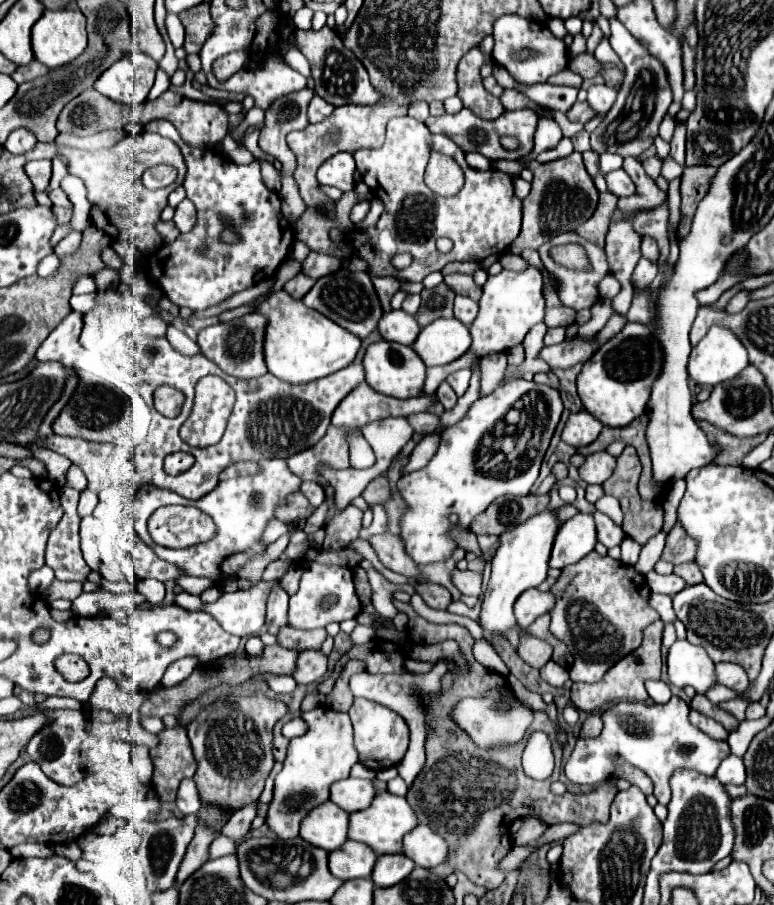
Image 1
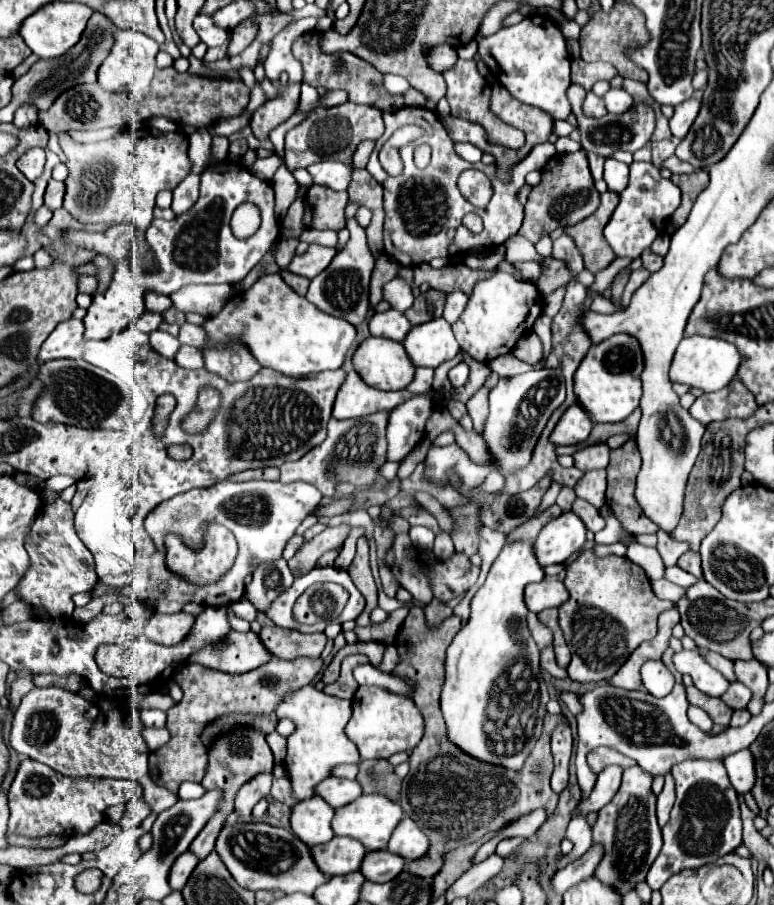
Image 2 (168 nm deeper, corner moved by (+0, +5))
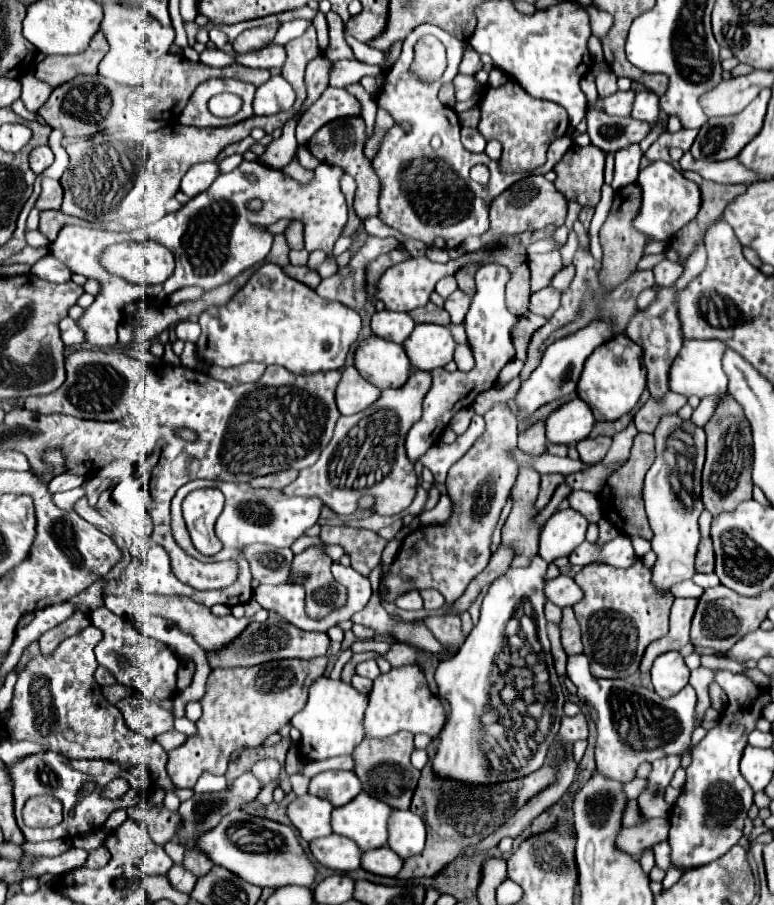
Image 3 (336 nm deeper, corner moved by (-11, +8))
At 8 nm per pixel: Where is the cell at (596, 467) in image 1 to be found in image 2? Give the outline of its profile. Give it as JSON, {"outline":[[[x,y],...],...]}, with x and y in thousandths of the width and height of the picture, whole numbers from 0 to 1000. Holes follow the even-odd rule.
{"outline":[[[783,490],[755,494],[742,501],[742,514],[755,523],[767,520],[767,518],[783,518],[786,516],[786,501],[788,501],[788,494]]]}

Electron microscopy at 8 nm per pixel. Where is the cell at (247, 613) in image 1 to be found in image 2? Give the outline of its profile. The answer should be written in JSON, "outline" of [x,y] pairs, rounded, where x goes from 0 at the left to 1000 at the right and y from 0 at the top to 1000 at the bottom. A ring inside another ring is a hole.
{"outline":[[[318,660],[307,662],[307,666],[297,666],[295,673],[297,673],[305,682],[310,682],[310,684],[315,684],[315,686],[320,686],[320,688],[326,688],[326,686],[331,684],[331,680],[333,680],[331,671],[326,671],[326,666],[323,666]]]}

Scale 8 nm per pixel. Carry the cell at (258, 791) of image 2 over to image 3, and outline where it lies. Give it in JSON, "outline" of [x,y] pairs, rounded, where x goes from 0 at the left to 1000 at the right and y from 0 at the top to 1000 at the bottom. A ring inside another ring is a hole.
{"outline":[[[337,838],[327,844],[324,853],[340,864],[340,866],[348,866],[350,862],[355,862],[360,855],[363,855],[363,844],[358,838]]]}

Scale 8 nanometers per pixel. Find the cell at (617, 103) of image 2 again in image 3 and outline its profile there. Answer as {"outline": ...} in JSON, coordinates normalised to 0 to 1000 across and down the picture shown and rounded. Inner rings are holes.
{"outline":[[[823,102],[823,108],[820,108],[820,115],[818,115],[818,124],[815,124],[815,130],[823,130],[823,133],[831,133],[831,135],[849,135],[849,128],[851,128],[851,106],[846,106],[846,102]]]}

